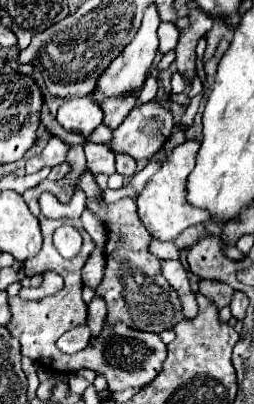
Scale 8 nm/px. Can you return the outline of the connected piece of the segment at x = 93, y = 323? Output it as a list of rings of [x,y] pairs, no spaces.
[[[95,295],[88,305],[88,326],[91,331],[91,337],[88,346],[92,346],[92,343],[100,334],[106,315],[107,308],[105,301],[102,297]]]

